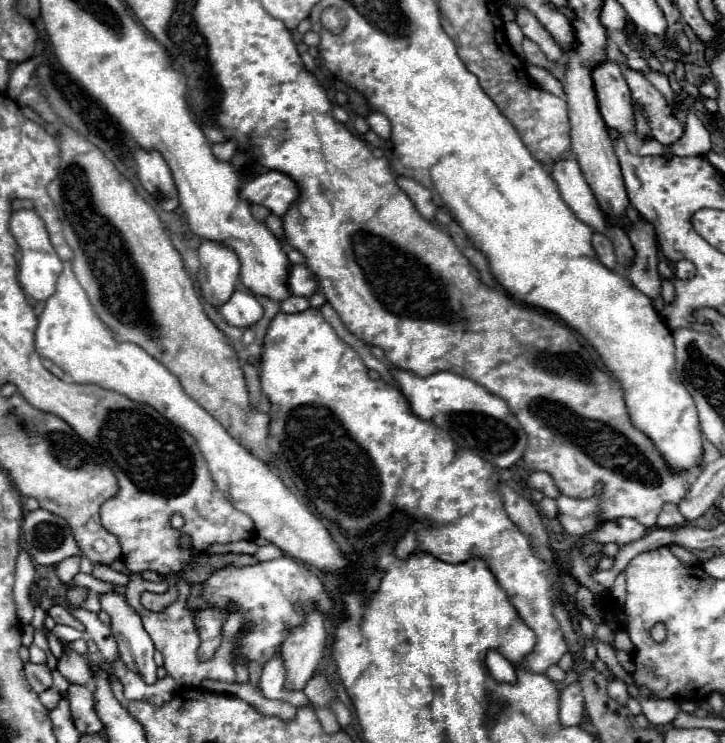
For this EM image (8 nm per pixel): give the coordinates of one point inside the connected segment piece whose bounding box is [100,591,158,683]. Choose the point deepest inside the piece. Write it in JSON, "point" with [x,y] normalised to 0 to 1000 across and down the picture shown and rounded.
{"point":[188,875]}

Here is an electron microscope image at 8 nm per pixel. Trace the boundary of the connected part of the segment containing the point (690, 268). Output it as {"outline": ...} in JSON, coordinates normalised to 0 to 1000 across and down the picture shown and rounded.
{"outline":[[[935,351],[932,354],[932,373],[935,376],[952,376],[960,370],[960,359],[952,351]]]}

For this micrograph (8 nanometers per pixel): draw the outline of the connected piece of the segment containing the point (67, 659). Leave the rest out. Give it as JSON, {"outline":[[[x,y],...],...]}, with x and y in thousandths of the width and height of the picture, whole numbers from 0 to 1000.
{"outline":[[[86,865],[86,884],[80,887],[80,903],[86,911],[91,911],[97,919],[119,922],[127,917],[127,900],[116,882],[105,879],[97,865]]]}

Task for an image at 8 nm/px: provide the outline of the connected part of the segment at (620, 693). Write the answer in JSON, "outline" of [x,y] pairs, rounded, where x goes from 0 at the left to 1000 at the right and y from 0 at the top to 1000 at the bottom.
{"outline":[[[844,914],[839,919],[839,935],[855,946],[855,949],[863,949],[866,946],[866,933],[863,933],[863,919],[861,917],[852,917],[852,914]]]}

